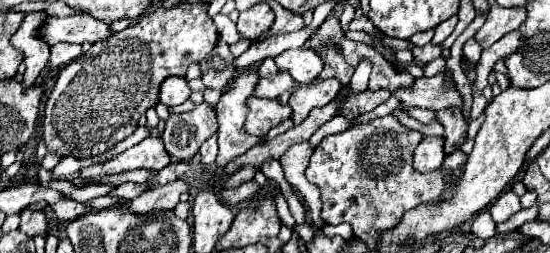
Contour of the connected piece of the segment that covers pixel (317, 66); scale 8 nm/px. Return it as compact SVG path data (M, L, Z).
M288 49L274 57L280 71L290 71L296 83L314 83L324 69L322 57L314 49Z

